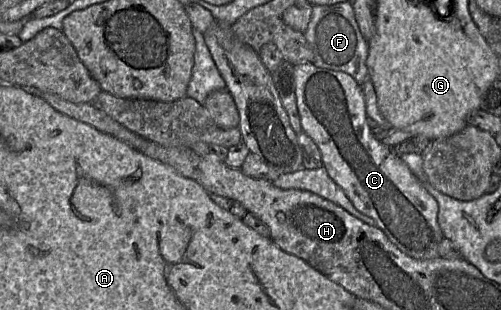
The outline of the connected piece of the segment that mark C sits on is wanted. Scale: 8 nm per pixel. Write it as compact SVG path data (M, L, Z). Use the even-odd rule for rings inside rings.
M311 62L294 65L293 75L302 130L317 144L329 176L342 188L355 208L375 220L376 226L402 252L416 259L439 257L438 245L444 235L437 222L438 203L393 148L373 136L367 124L361 85L344 72L322 69Z

